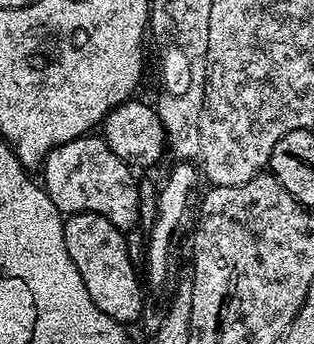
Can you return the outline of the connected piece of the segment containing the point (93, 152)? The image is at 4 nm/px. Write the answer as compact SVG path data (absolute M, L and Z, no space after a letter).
M83 136L49 150L40 173L47 196L63 216L99 214L123 232L133 231L138 226L140 196L139 183L134 182L135 171L124 160L120 160L112 148L108 148L105 138Z

